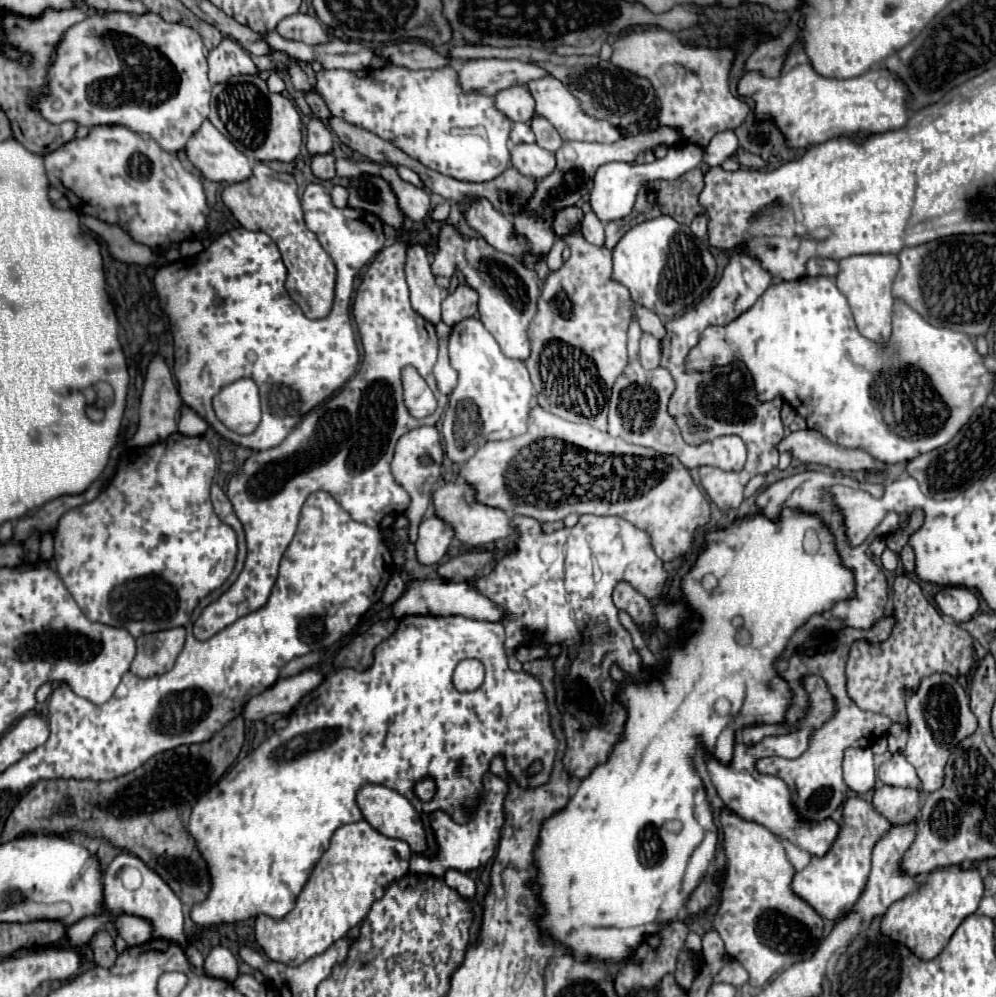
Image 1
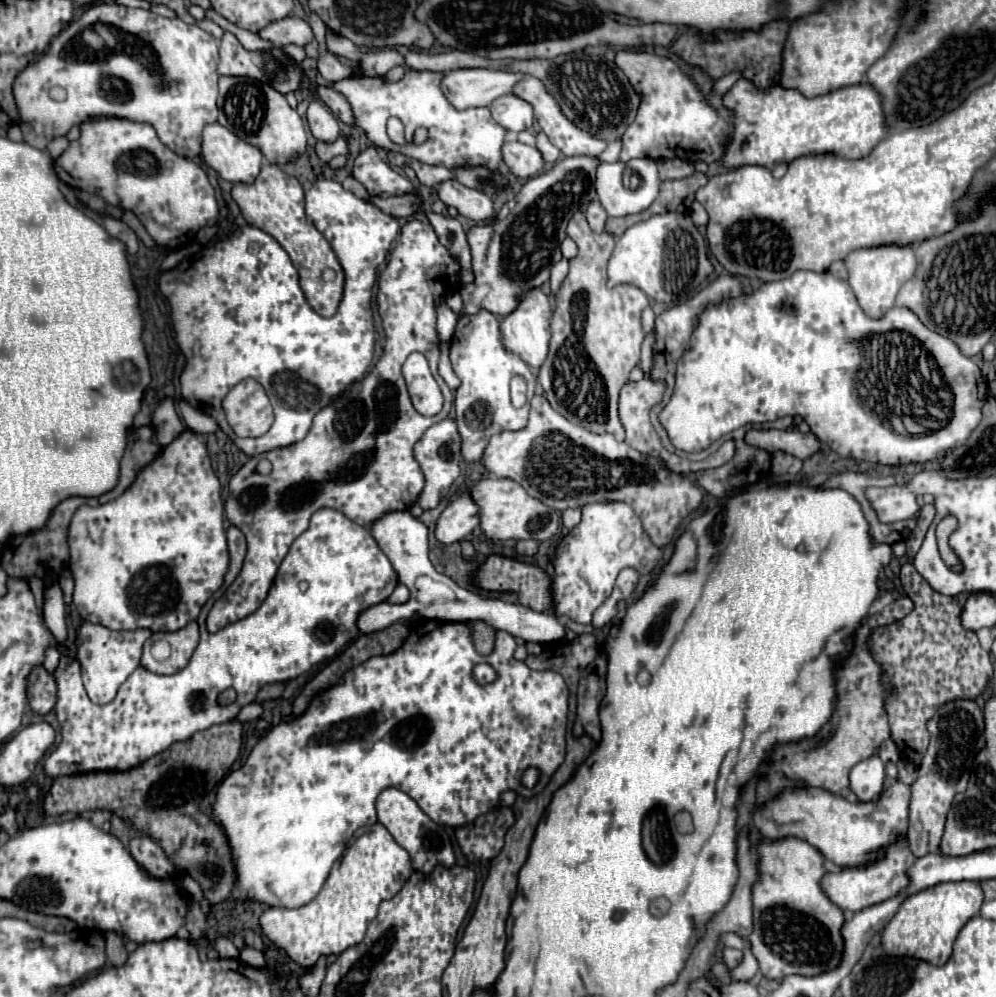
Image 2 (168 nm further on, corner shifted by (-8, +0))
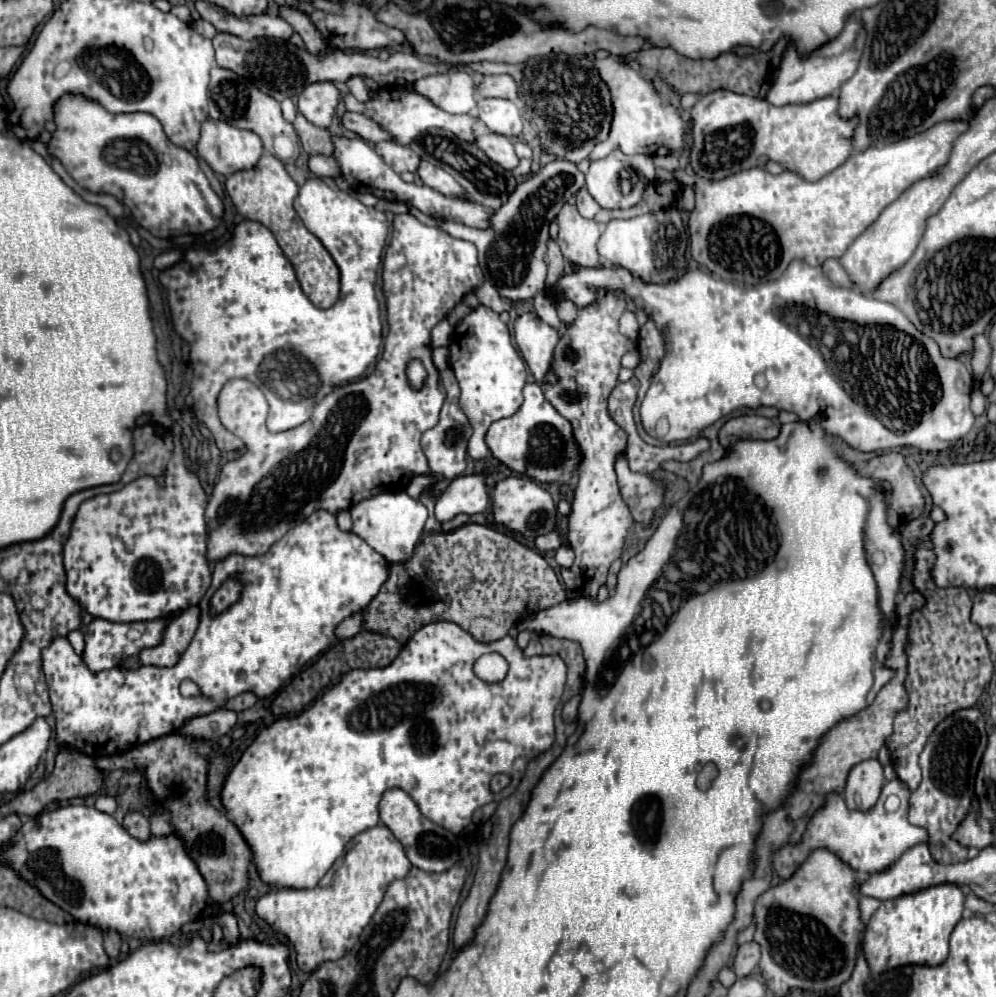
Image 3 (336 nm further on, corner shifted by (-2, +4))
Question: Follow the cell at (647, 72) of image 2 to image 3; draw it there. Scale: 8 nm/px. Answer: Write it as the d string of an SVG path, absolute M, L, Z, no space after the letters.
M609 56L603 60L595 60L599 74L607 84L611 84L611 96L615 100L615 116L611 122L611 134L603 144L597 144L591 152L591 160L605 158L613 150L623 150L625 154L647 154L653 156L661 146L671 152L683 152L693 148L693 138L689 132L691 120L685 120L681 110L669 102L661 102L659 92L651 82L647 82L637 70L627 66L625 62Z

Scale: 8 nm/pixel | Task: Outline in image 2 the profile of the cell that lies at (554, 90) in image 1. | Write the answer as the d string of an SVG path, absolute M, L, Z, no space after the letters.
M523 76L523 78L521 78L521 84L517 84L517 88L513 88L513 94L533 106L535 120L537 120L539 128L547 134L547 138L551 140L551 144L557 146L565 156L597 156L597 154L601 154L601 152L605 150L607 142L597 140L597 138L593 138L591 134L583 132L581 128L577 128L573 122L569 122L569 120L561 114L561 110L559 110L555 98L545 90L545 86L543 86L537 78L533 78L533 76Z

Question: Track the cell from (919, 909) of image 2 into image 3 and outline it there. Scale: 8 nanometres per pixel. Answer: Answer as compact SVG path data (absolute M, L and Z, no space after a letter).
M951 882L881 902L881 908L871 916L863 938L863 954L869 966L875 972L885 972L887 968L903 964L939 966L949 954L949 934L961 920L963 908L965 894L959 884Z

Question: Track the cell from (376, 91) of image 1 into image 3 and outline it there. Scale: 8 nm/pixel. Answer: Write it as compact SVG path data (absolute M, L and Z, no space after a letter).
M391 86L391 88L379 88L375 92L371 92L369 100L361 102L357 100L353 94L345 94L343 96L343 104L347 110L351 112L359 112L359 114L365 114L367 118L375 120L383 130L387 130L395 142L399 142L401 146L409 146L415 136L419 134L419 130L427 130L427 128L443 128L443 130L449 130L453 132L459 140L463 142L469 142L469 144L475 144L475 134L473 134L473 126L479 122L475 116L471 114L461 114L461 116L455 116L455 114L447 114L445 110L441 110L439 106L435 106L427 96L411 90L411 88L399 88L399 98L393 98L393 94L397 92L397 86Z

